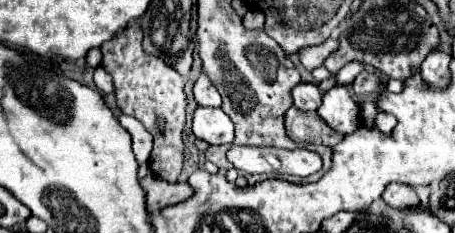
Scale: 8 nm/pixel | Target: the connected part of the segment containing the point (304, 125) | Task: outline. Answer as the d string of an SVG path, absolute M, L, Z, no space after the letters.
M291 107L285 113L285 127L287 127L289 137L293 137L293 141L301 141L301 143L335 147L343 139L343 135L329 129L321 121L321 117L317 117L315 111L299 111L297 107Z

